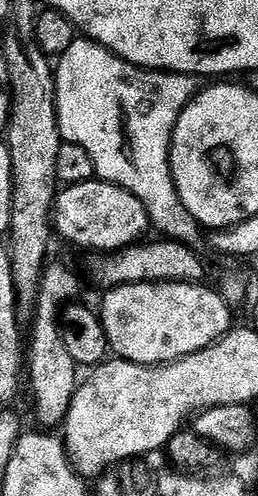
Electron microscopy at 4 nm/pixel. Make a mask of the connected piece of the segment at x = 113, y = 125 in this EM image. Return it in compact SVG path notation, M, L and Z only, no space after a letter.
M77 36L74 44L70 44L70 48L66 48L66 52L55 63L54 69L56 72L56 115L58 116L61 139L70 144L78 144L82 148L86 148L86 152L90 152L90 160L94 160L96 178L99 181L126 188L126 192L134 192L134 196L138 196L138 200L142 200L142 204L146 208L149 223L155 229L157 226L164 233L161 235L165 239L173 242L182 242L185 246L193 248L199 247L202 227L199 222L194 220L194 216L190 216L186 204L182 204L182 200L178 196L178 188L174 184L174 176L172 175L172 133L178 124L178 116L182 116L184 109L192 103L192 99L198 93L197 79L190 74L170 74L167 70L143 70L141 66L135 66L126 60L122 60L117 54L112 54L105 46L100 46L97 42L92 41L91 38L83 36Z

